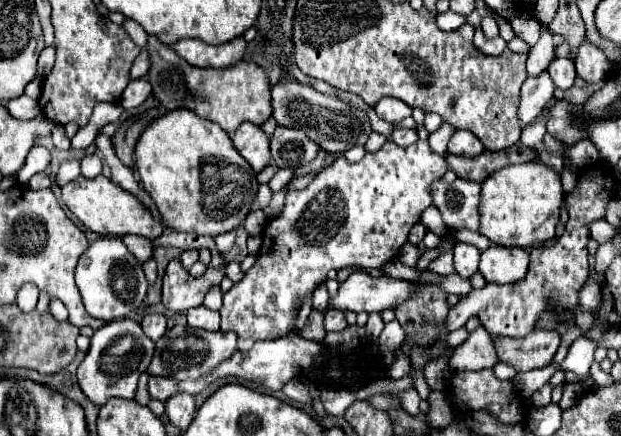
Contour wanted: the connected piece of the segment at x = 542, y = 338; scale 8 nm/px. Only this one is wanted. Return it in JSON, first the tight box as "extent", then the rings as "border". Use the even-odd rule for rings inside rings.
{"extent":[493,330,561,372],"border":[[[535,330],[535,334],[527,334],[525,338],[493,336],[493,342],[499,360],[509,362],[521,372],[521,370],[545,368],[547,364],[551,364],[561,338],[557,336],[557,332]]]}

